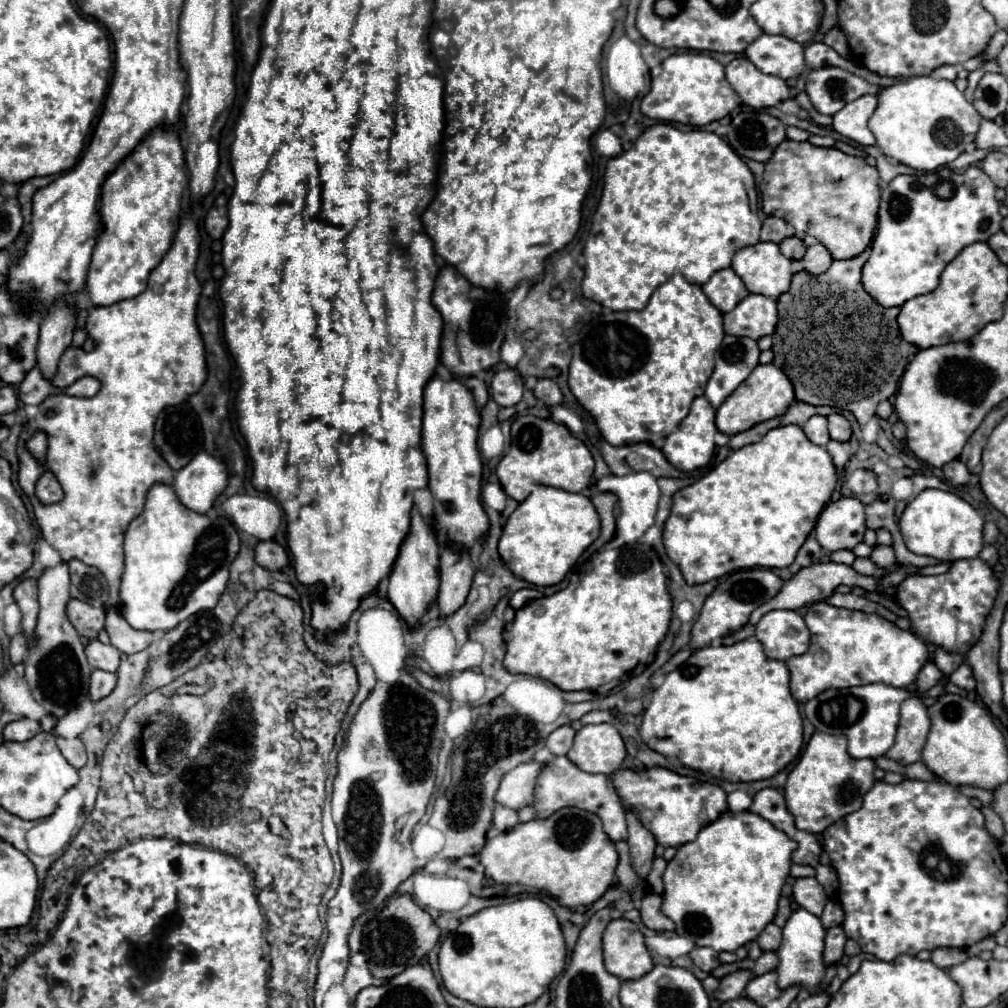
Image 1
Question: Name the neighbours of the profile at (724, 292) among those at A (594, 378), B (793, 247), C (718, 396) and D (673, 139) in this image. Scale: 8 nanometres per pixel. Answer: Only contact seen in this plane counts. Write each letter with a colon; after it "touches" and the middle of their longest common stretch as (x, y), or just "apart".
A: touches (709, 300)
B: apart
C: apart
D: touches (714, 273)

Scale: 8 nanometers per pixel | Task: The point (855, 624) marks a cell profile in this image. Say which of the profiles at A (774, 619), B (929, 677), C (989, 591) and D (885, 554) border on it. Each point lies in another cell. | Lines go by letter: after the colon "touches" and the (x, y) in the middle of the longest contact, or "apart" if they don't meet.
A: touches (809, 641)
B: touches (920, 669)
C: touches (919, 637)
D: apart

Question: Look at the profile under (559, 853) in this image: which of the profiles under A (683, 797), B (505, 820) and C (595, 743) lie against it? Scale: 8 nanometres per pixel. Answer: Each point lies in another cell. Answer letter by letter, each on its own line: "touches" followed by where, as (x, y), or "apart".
A: apart
B: touches (508, 829)
C: apart

